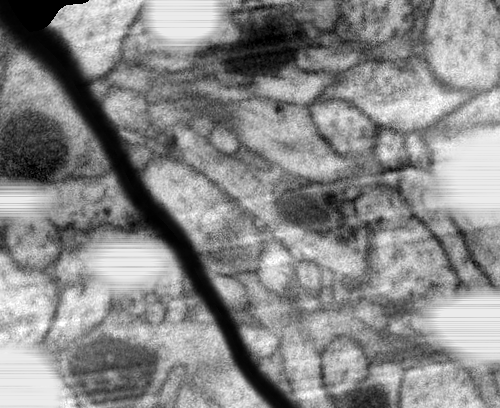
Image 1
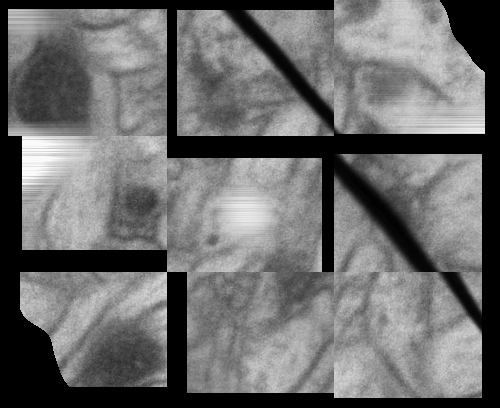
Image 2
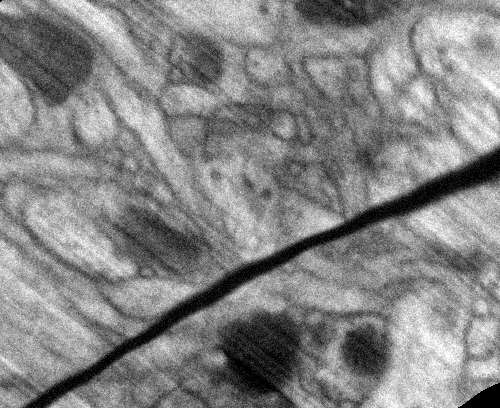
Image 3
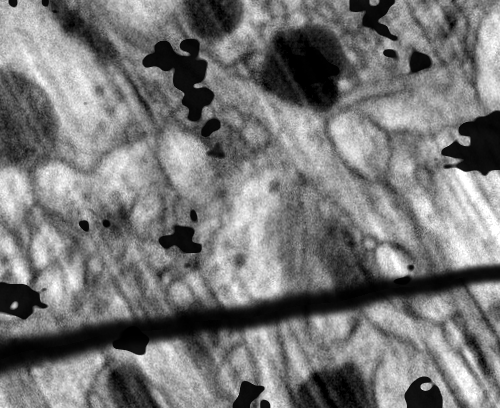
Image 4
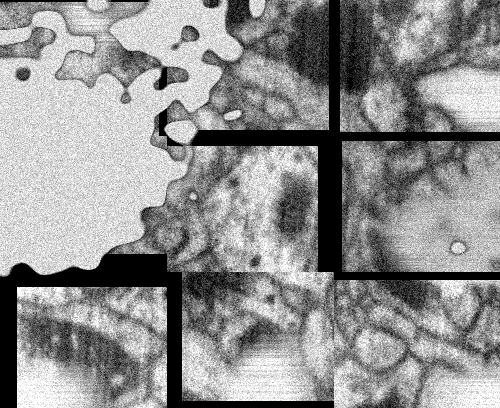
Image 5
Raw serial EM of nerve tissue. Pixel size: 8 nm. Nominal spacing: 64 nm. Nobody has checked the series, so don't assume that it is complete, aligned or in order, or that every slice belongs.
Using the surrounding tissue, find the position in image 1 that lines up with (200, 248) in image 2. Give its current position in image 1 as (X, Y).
(250, 278)

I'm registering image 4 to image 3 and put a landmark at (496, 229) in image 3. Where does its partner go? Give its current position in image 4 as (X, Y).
(36, 37)

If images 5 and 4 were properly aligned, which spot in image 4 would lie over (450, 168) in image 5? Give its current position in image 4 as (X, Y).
(413, 188)

